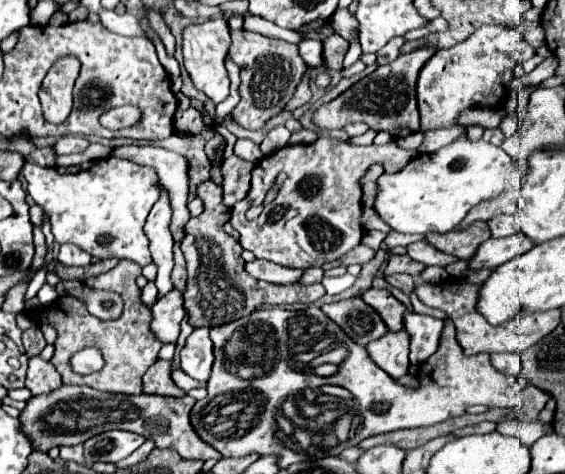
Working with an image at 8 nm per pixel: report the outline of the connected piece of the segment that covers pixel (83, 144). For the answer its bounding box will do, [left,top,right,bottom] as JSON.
[55,136,89,156]

